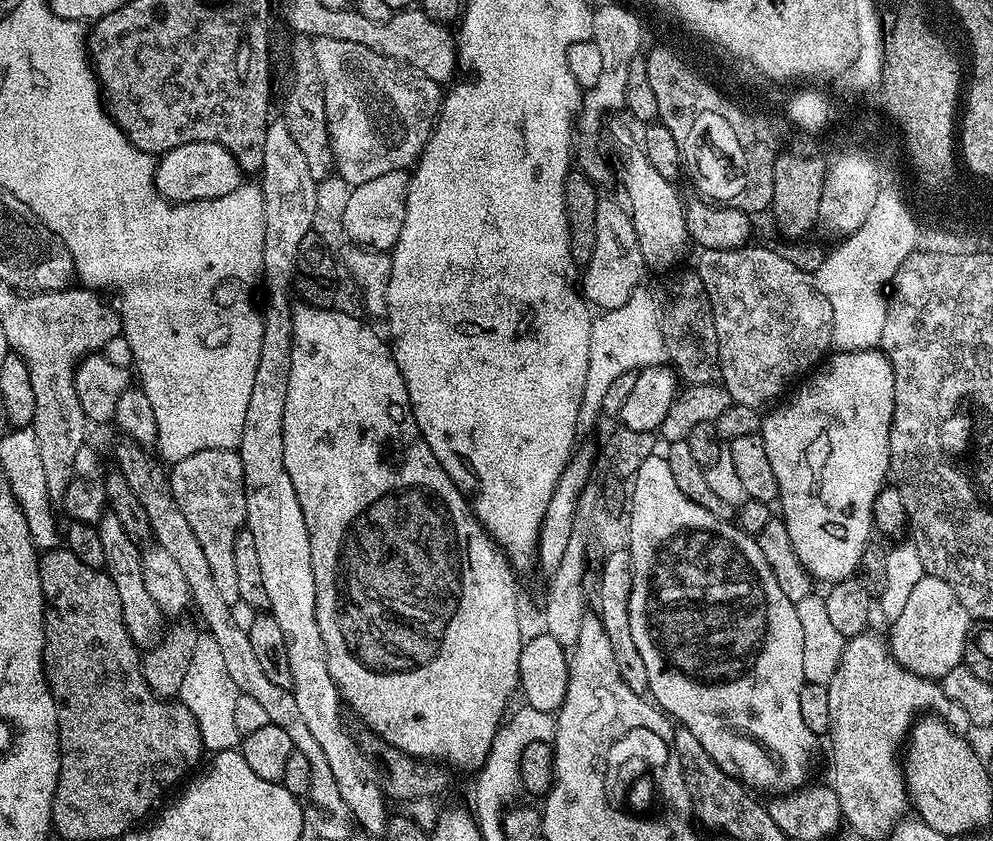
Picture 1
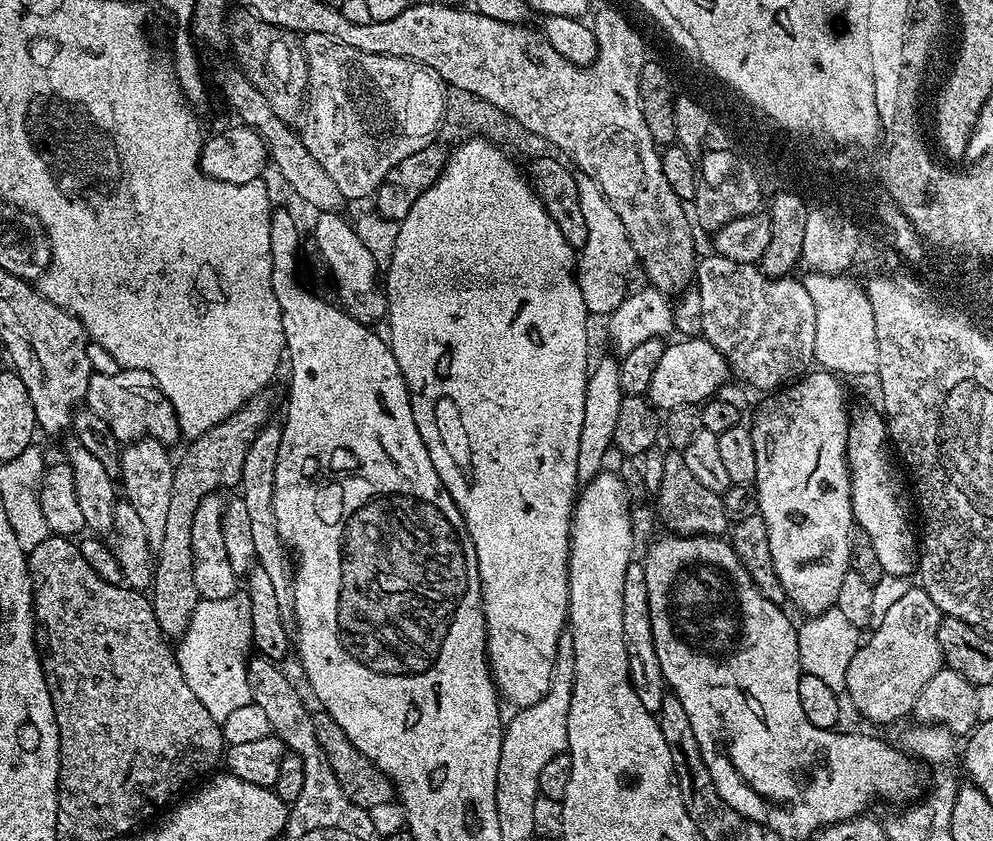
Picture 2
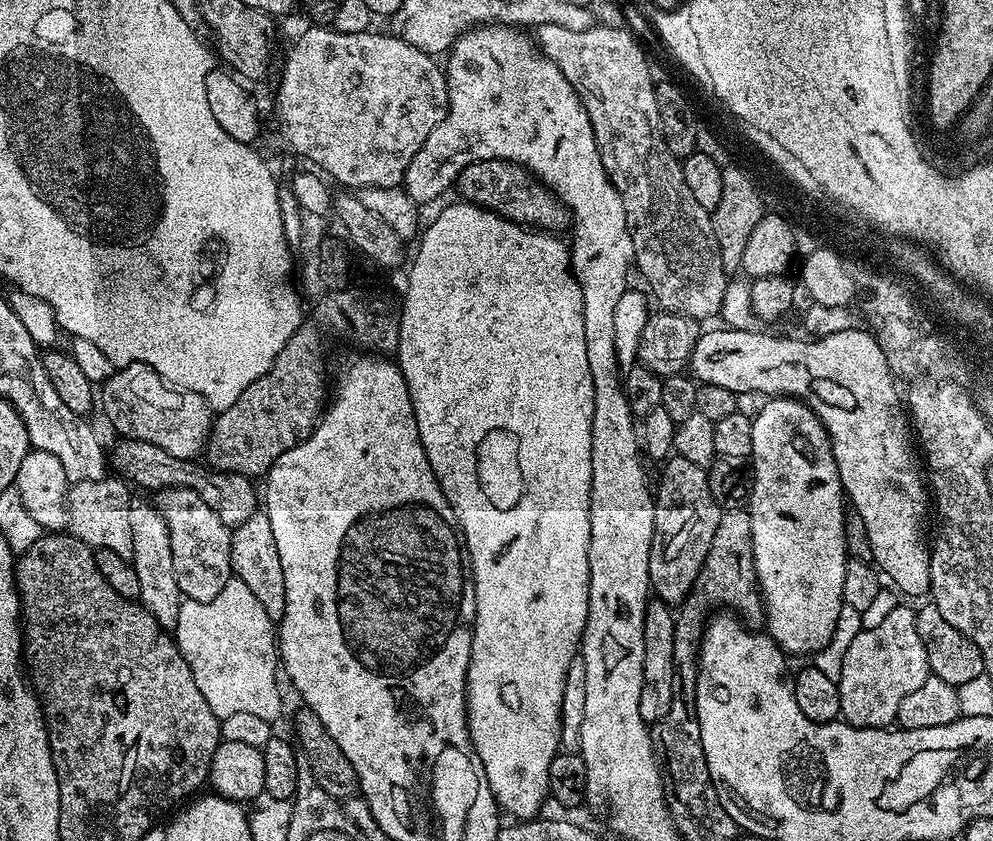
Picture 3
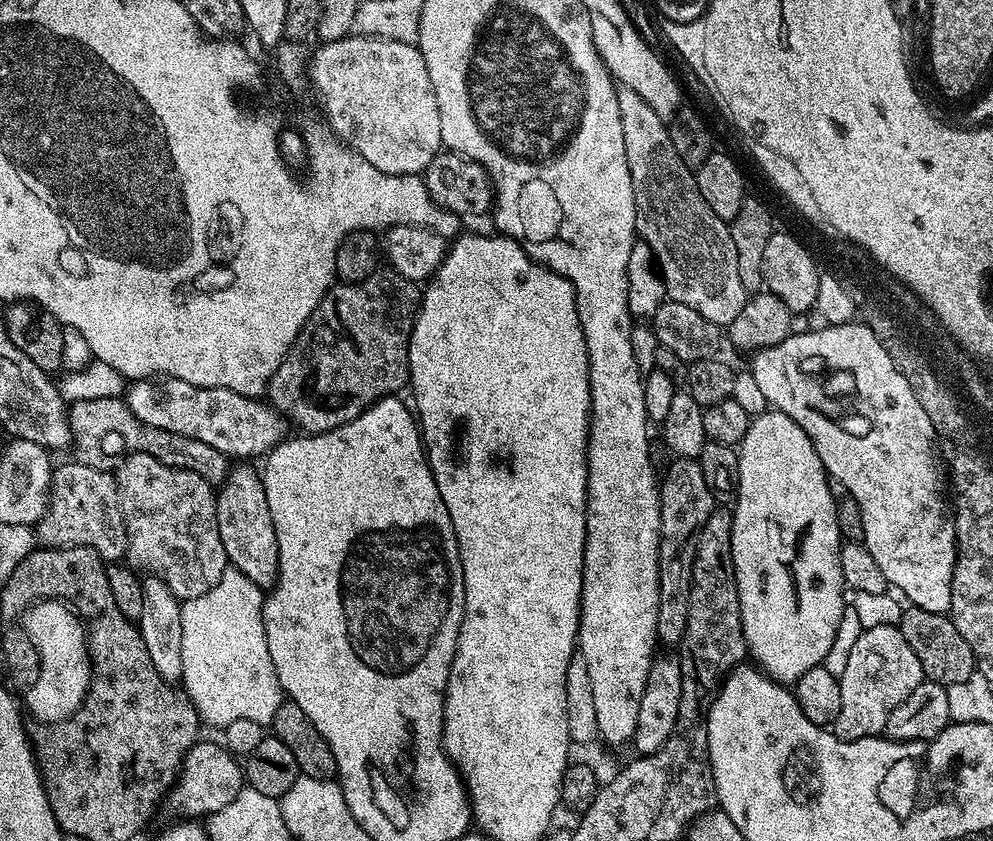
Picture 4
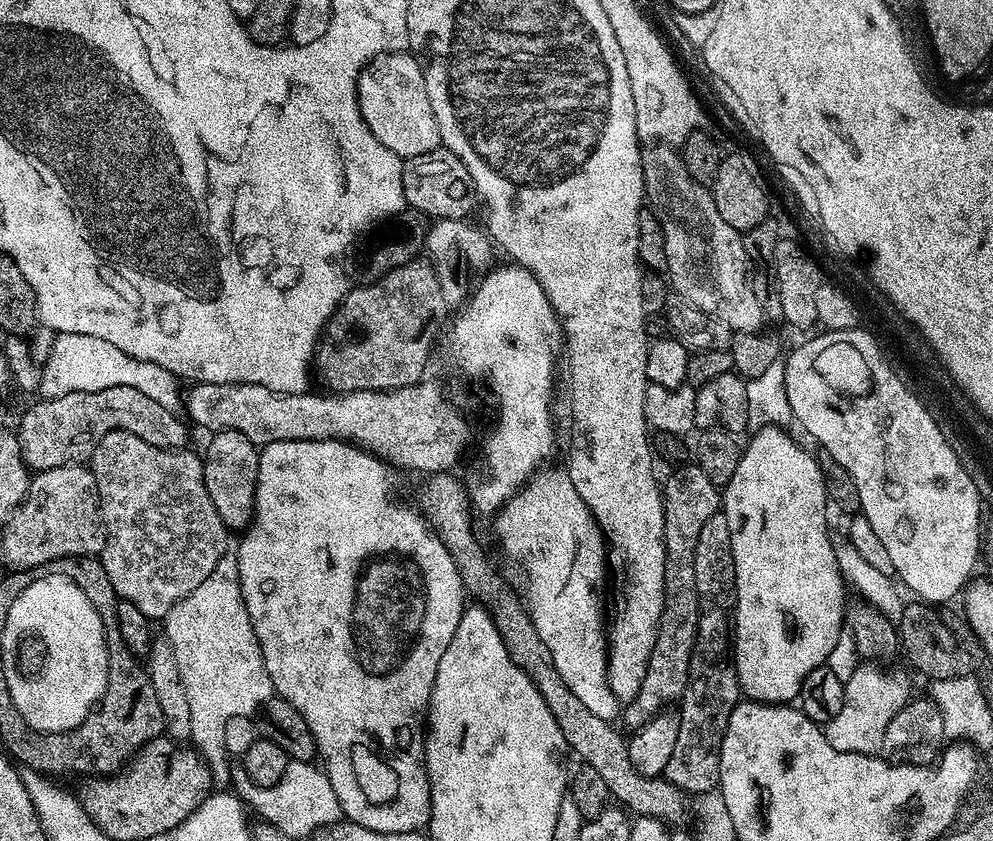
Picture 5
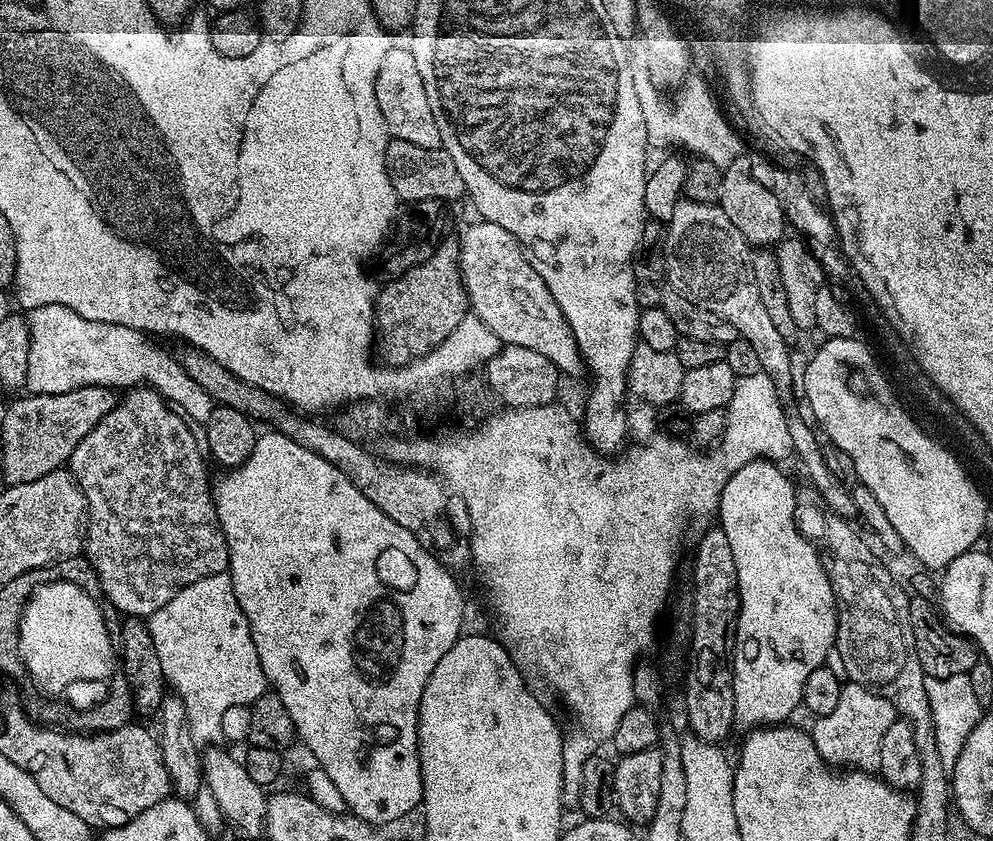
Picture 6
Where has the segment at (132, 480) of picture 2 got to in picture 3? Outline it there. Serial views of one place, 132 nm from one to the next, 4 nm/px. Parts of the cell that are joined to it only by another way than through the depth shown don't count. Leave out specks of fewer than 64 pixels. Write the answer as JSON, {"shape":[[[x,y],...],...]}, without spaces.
{"shape":[[[133,503],[130,507],[130,534],[134,538],[131,562],[134,574],[138,574],[139,603],[154,614],[158,626],[165,630],[175,629],[182,597],[174,570],[174,550],[170,550],[170,530],[162,514],[151,503]]]}

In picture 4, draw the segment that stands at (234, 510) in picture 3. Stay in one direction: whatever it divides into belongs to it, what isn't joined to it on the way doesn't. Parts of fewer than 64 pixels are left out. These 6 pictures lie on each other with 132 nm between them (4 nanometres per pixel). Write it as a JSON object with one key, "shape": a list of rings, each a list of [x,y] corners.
{"shape":[[[120,396],[71,402],[67,413],[68,425],[72,431],[71,447],[76,448],[74,460],[77,464],[112,472],[120,467],[125,456],[131,456],[133,452],[145,452],[158,458],[166,466],[190,470],[206,478],[206,482],[213,486],[223,484],[228,477],[230,460],[222,454],[222,450],[214,450],[214,446],[207,442],[198,442],[198,438],[186,438],[186,434],[174,434],[158,430],[154,426],[146,426],[146,422],[139,420]]]}

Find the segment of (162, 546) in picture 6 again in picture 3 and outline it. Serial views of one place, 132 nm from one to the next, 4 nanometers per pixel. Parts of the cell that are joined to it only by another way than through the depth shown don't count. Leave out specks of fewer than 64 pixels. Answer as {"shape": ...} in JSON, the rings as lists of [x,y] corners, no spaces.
{"shape":[[[162,488],[155,493],[154,507],[162,514],[170,530],[170,550],[174,550],[174,570],[181,597],[198,602],[210,602],[218,590],[233,579],[230,562],[232,534],[206,502],[192,488]]]}

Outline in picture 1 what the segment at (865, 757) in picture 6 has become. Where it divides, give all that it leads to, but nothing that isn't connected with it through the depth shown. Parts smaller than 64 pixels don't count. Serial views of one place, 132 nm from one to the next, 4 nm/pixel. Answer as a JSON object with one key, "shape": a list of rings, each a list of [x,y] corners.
{"shape":[[[925,575],[914,586],[902,614],[891,621],[892,633],[886,639],[892,649],[892,657],[906,670],[939,681],[950,670],[961,667],[966,646],[966,634],[974,623],[966,606],[958,602],[958,594],[942,578]]]}

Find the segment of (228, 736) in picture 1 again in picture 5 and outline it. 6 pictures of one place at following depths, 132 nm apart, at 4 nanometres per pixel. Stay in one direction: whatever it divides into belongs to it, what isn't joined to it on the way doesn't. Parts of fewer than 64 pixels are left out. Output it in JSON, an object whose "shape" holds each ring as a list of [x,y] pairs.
{"shape":[[[235,551],[225,552],[208,577],[173,606],[162,627],[163,639],[174,646],[182,687],[190,702],[191,743],[207,760],[213,785],[227,785],[230,760],[225,741],[226,722],[239,716],[255,717],[274,695],[260,643],[242,598]]]}

